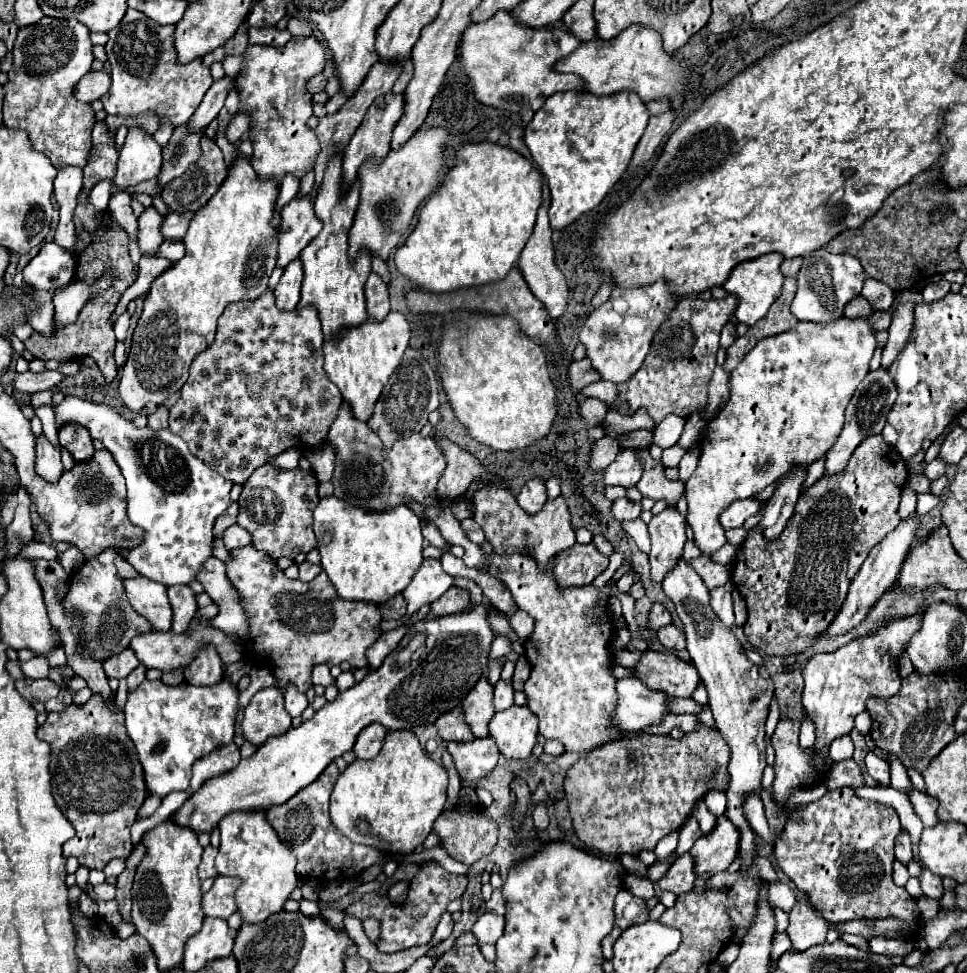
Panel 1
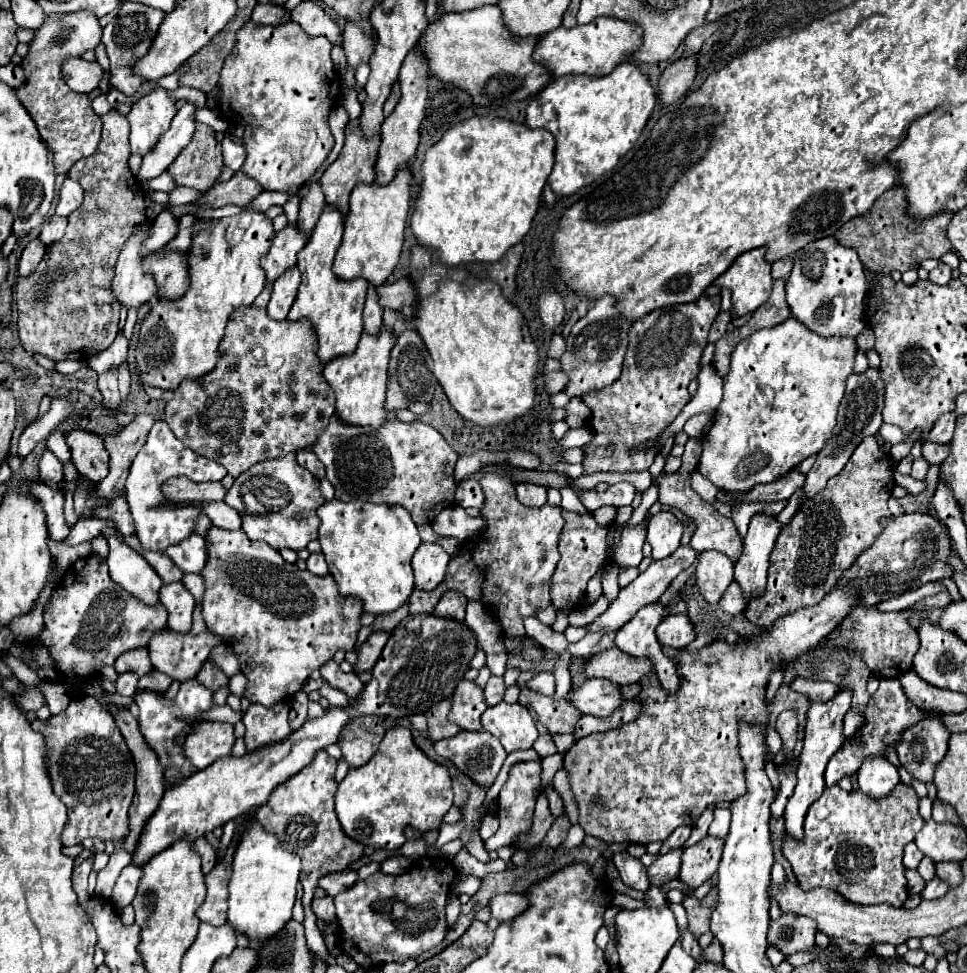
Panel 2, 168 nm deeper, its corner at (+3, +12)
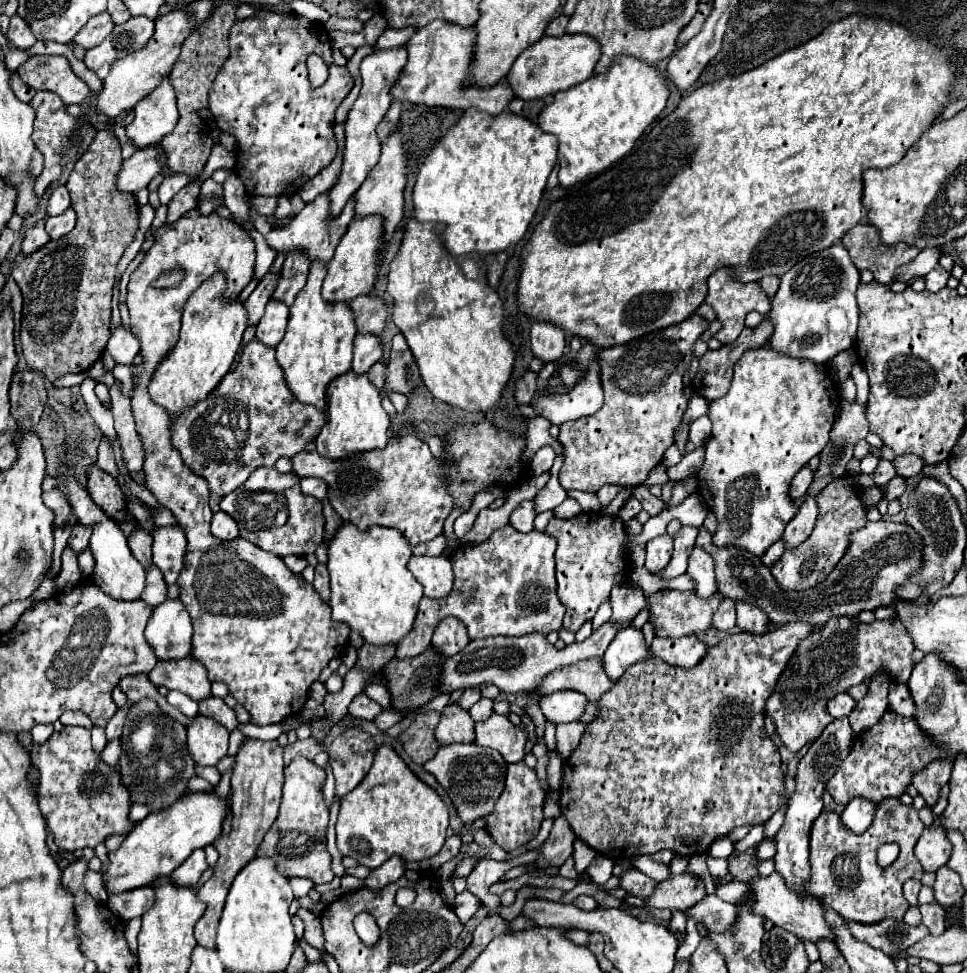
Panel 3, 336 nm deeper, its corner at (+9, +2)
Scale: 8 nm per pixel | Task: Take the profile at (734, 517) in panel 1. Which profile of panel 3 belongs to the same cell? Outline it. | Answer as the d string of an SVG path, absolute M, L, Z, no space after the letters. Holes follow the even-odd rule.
M804 466L794 478L792 478L792 484L790 484L790 498L792 500L798 500L798 498L802 498L804 494L806 494L806 490L808 490L808 486L812 484L812 470L808 468L808 466Z

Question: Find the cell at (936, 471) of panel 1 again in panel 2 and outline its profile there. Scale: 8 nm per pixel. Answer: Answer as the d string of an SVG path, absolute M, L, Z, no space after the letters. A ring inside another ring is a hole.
M924 458L914 460L910 476L912 476L912 478L916 478L916 480L924 480L924 476L926 476L926 472L928 472L928 466L930 466L930 464L928 464Z

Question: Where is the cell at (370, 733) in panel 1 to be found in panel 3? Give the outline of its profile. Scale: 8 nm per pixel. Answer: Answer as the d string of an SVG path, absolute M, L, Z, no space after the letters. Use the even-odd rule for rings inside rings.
M348 728L328 748L330 766L336 776L336 796L354 790L368 774L376 752L374 738L362 728Z

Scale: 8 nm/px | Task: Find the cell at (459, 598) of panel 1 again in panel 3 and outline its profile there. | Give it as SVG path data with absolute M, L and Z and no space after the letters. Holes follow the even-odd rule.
M454 616L444 618L444 620L436 626L434 636L432 636L432 644L434 644L436 650L440 650L444 656L452 656L452 654L460 652L468 642L470 642L470 638L468 638L466 626L464 626L458 618L454 618Z

